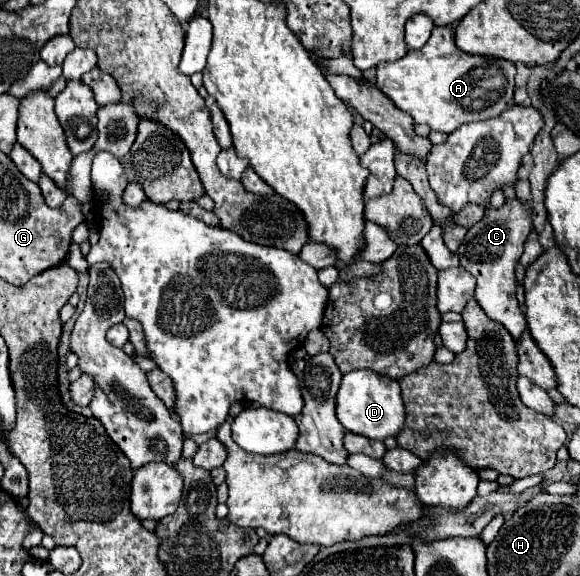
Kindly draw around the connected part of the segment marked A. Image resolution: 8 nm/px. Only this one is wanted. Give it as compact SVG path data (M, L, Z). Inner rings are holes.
M434 27L430 41L422 49L408 51L394 63L378 63L376 85L396 107L410 113L414 123L426 123L432 131L452 133L464 123L498 117L514 95L516 67L494 57L466 55L454 45L452 27Z

